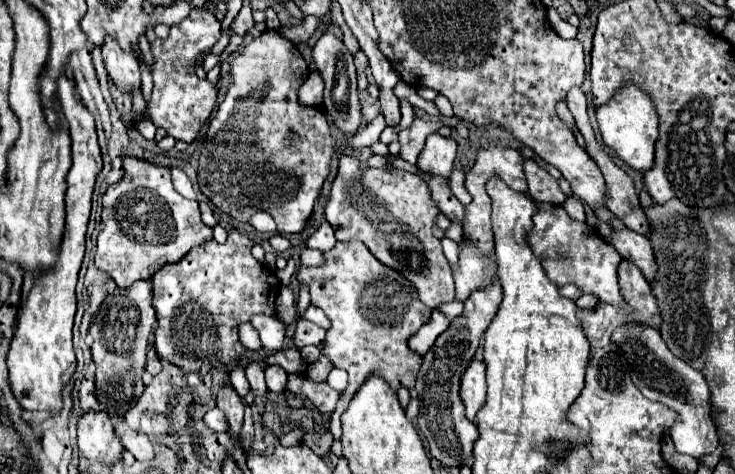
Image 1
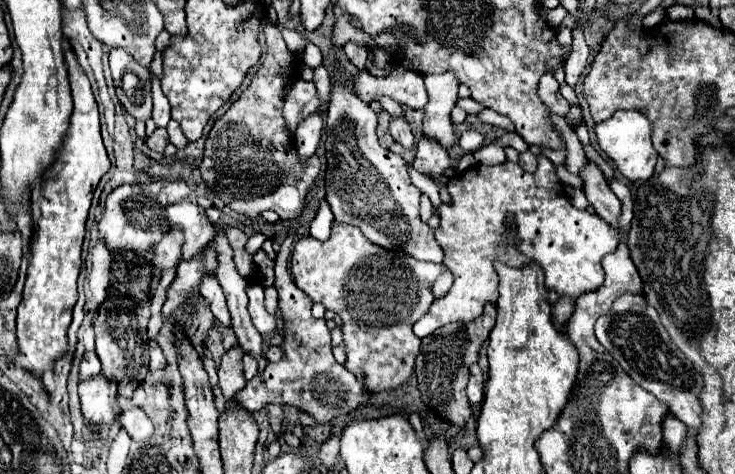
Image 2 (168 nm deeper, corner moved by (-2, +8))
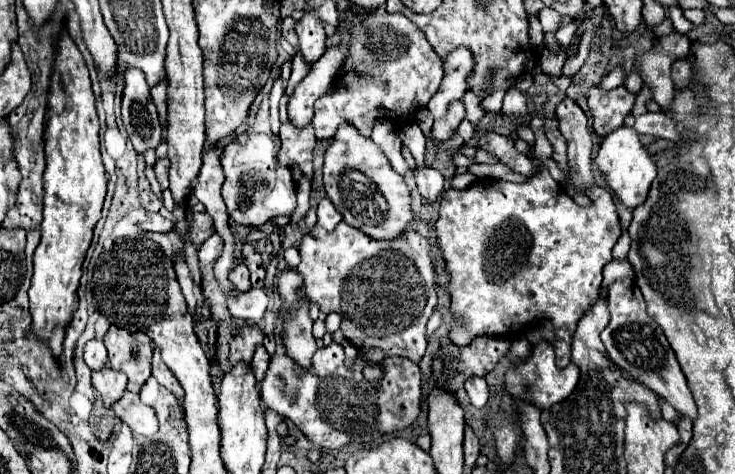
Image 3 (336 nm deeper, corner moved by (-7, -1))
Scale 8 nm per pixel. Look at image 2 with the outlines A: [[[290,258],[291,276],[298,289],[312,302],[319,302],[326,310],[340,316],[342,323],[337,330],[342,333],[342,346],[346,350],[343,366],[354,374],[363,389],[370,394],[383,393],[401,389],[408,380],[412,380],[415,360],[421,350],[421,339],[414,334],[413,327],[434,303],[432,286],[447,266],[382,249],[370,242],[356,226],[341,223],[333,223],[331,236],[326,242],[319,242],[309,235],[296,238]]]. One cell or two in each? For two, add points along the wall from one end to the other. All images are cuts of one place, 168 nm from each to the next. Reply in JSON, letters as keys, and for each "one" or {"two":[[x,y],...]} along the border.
{"A":"one"}

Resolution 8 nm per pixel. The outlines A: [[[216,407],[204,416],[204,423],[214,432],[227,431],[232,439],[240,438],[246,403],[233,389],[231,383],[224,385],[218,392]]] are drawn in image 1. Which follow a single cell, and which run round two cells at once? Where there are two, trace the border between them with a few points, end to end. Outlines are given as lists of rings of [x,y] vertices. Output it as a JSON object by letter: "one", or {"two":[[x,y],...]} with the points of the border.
{"A":{"two":[[216,407],[223,412],[227,419],[227,430]]}}

